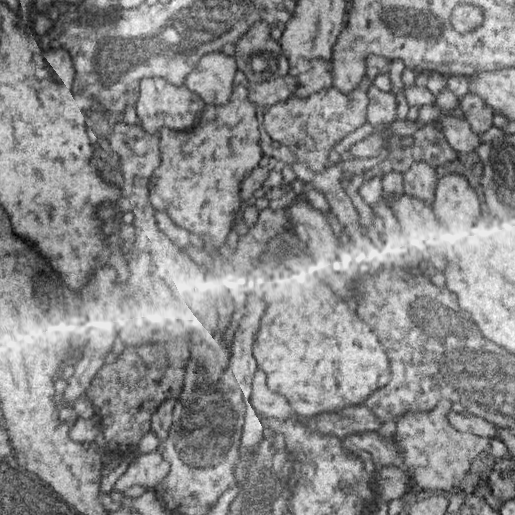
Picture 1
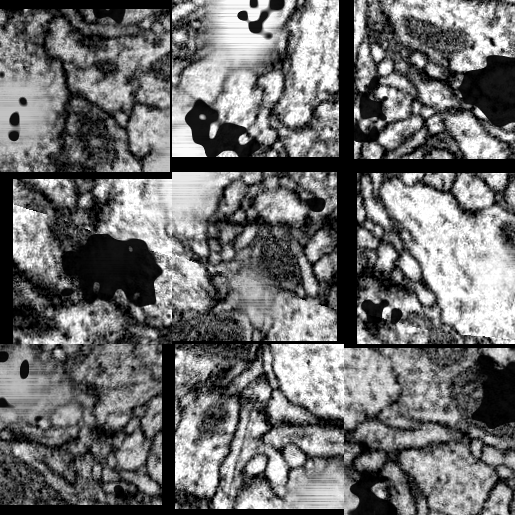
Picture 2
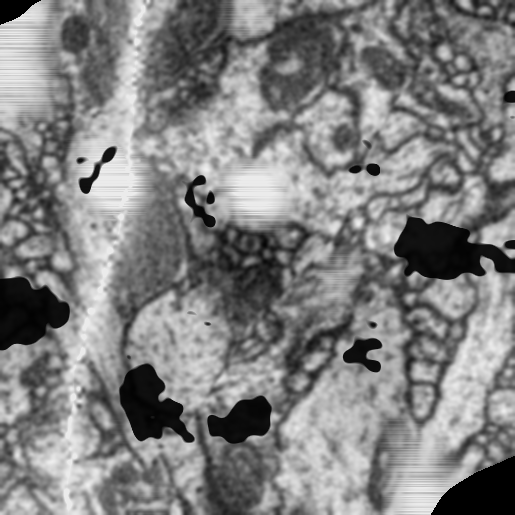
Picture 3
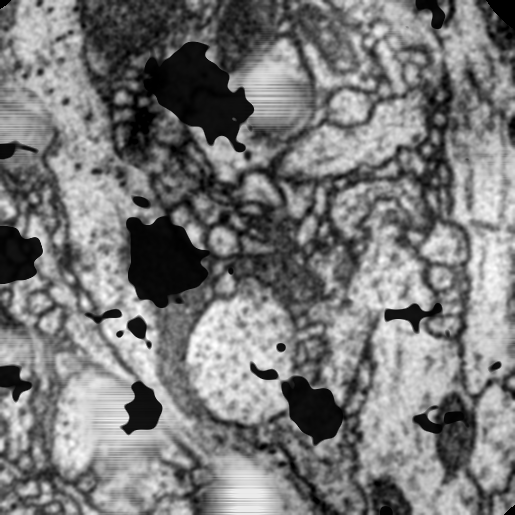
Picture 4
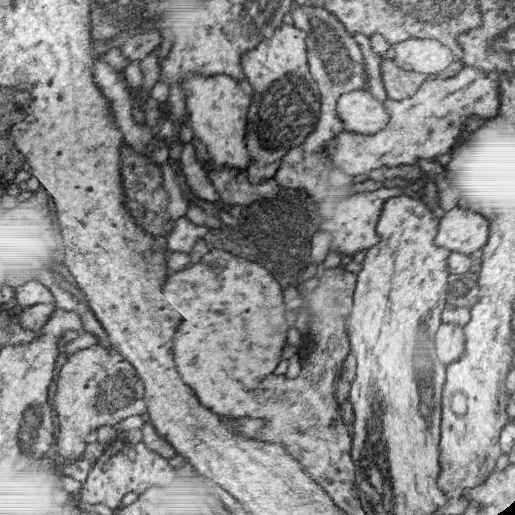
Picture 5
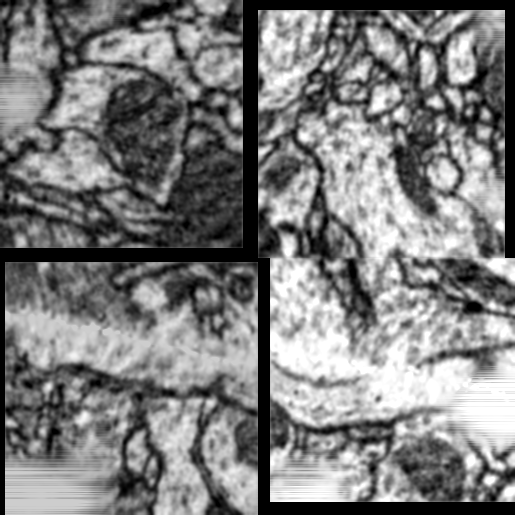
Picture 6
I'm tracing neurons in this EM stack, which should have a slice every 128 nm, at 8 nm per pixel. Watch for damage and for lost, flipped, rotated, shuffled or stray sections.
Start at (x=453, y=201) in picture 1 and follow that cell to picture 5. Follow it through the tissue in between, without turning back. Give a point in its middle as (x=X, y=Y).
(x=449, y=342)

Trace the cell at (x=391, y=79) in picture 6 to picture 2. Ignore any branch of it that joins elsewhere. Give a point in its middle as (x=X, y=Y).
(x=397, y=105)

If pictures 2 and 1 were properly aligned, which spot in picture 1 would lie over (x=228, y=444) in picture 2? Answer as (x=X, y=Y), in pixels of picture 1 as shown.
(x=225, y=464)

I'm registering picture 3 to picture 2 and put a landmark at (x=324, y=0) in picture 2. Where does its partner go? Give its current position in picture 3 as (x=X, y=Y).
(x=507, y=184)

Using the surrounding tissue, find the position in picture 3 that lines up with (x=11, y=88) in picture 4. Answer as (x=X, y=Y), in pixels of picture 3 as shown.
(x=59, y=53)

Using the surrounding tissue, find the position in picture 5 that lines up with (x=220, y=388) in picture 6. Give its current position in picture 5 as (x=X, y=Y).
(x=129, y=320)

